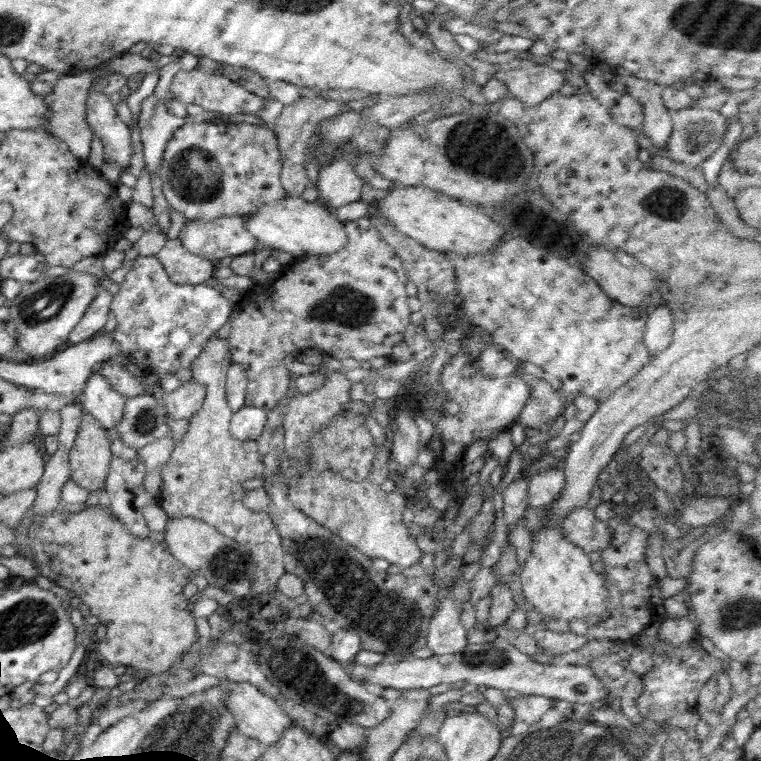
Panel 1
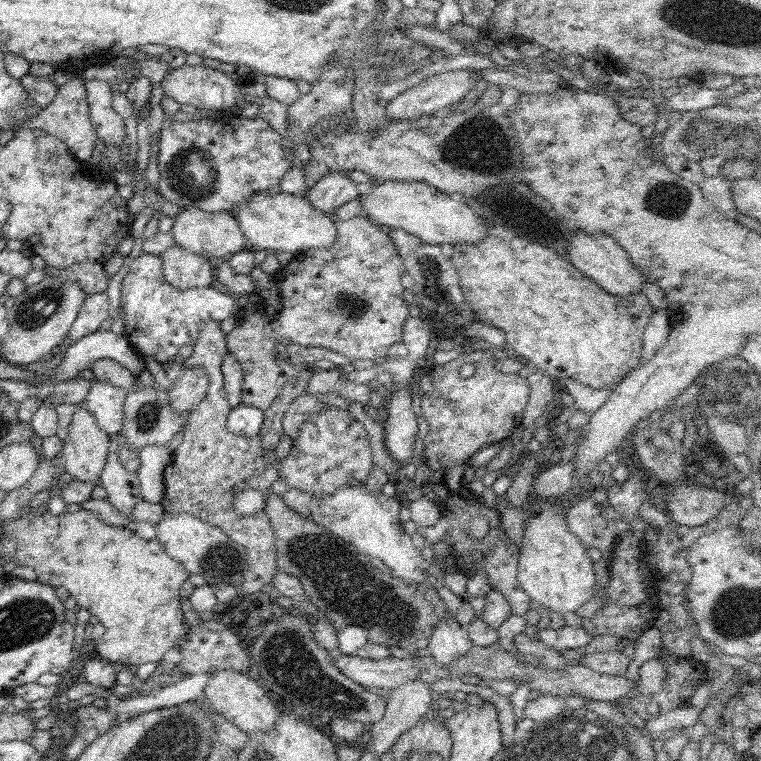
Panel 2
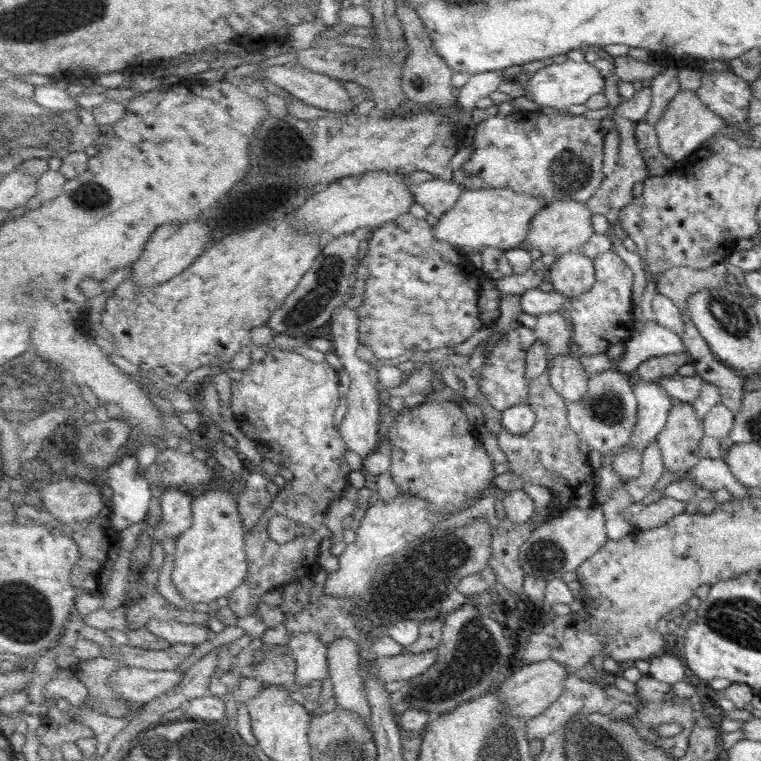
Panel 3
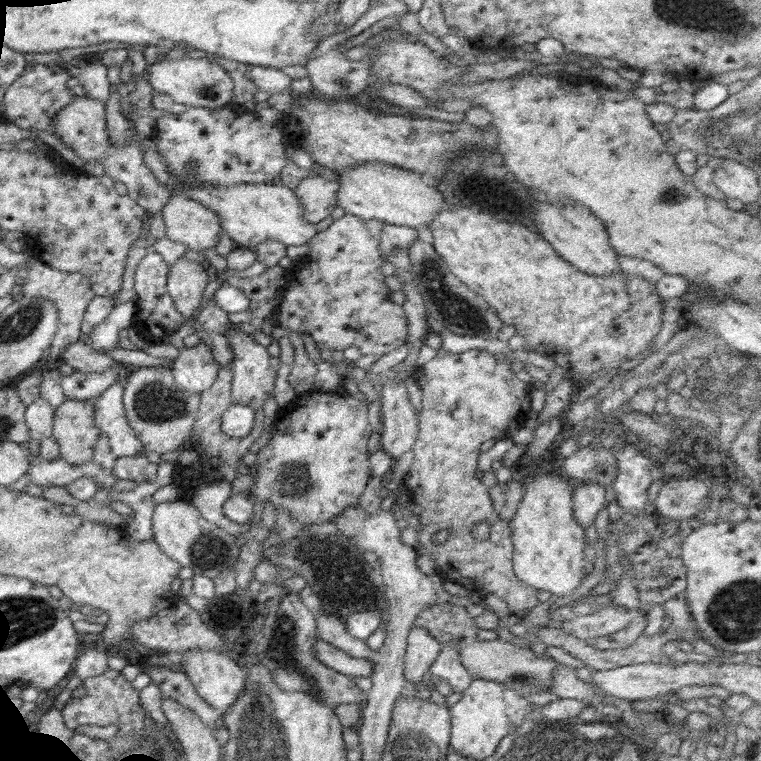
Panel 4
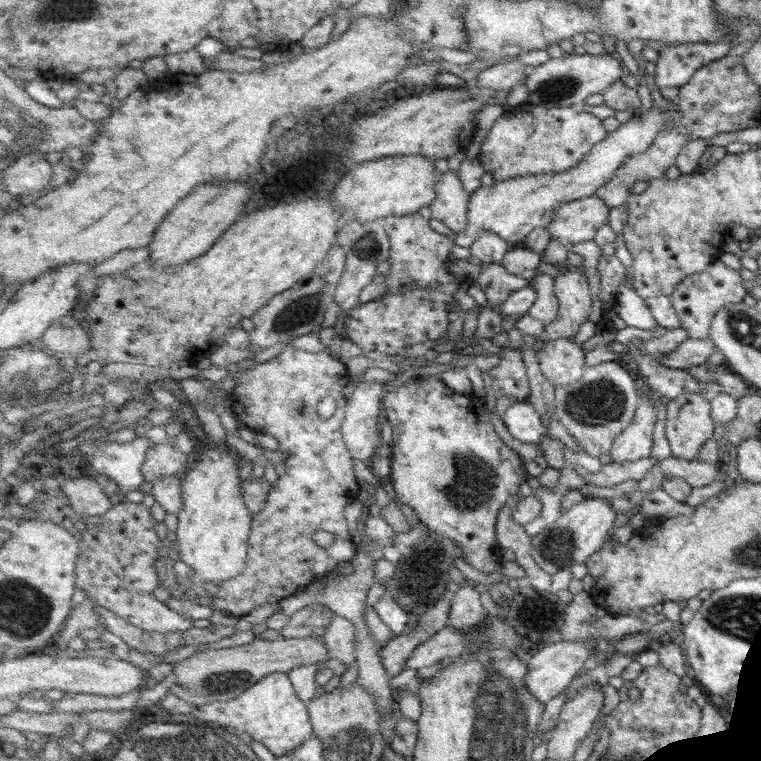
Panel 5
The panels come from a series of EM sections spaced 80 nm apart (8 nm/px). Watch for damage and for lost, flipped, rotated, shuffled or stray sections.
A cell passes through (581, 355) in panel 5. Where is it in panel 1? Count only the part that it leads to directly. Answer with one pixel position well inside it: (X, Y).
(185, 403)

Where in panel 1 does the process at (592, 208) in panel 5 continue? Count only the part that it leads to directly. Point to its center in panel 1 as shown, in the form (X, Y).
(223, 237)

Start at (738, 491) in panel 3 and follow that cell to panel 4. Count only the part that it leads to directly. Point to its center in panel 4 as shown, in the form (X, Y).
(45, 474)

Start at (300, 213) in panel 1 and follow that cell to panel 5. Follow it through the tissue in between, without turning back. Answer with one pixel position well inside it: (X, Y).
(511, 208)

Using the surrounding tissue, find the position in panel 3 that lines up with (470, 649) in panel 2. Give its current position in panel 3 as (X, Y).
(290, 649)

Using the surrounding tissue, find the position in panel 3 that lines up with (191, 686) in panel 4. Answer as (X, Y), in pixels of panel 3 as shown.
(569, 686)

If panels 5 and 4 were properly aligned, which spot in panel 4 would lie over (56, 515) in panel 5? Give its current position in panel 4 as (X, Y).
(704, 515)

